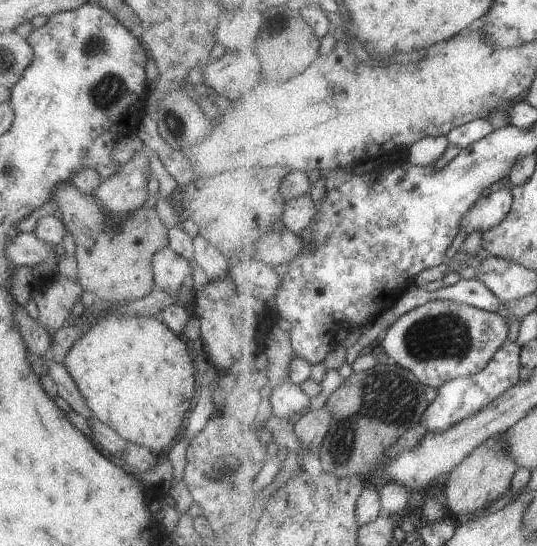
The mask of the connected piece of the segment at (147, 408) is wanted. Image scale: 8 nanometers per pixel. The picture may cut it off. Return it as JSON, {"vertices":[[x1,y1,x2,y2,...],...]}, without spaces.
{"vertices":[[109,311,106,317,101,317,99,320,96,320,89,327,89,330,72,344,72,347,65,355,63,366,70,379,74,382,79,394,82,396,86,407,102,425,108,426,115,434,119,435,119,438,125,439,128,443,144,446,150,452,165,453,181,435,185,419,188,415,190,401,194,397,195,370,193,369,193,361,188,358,188,352,186,352,186,346,182,339,182,337,172,333,160,320,156,320,154,317,126,317,120,314,116,315,114,312]]}

